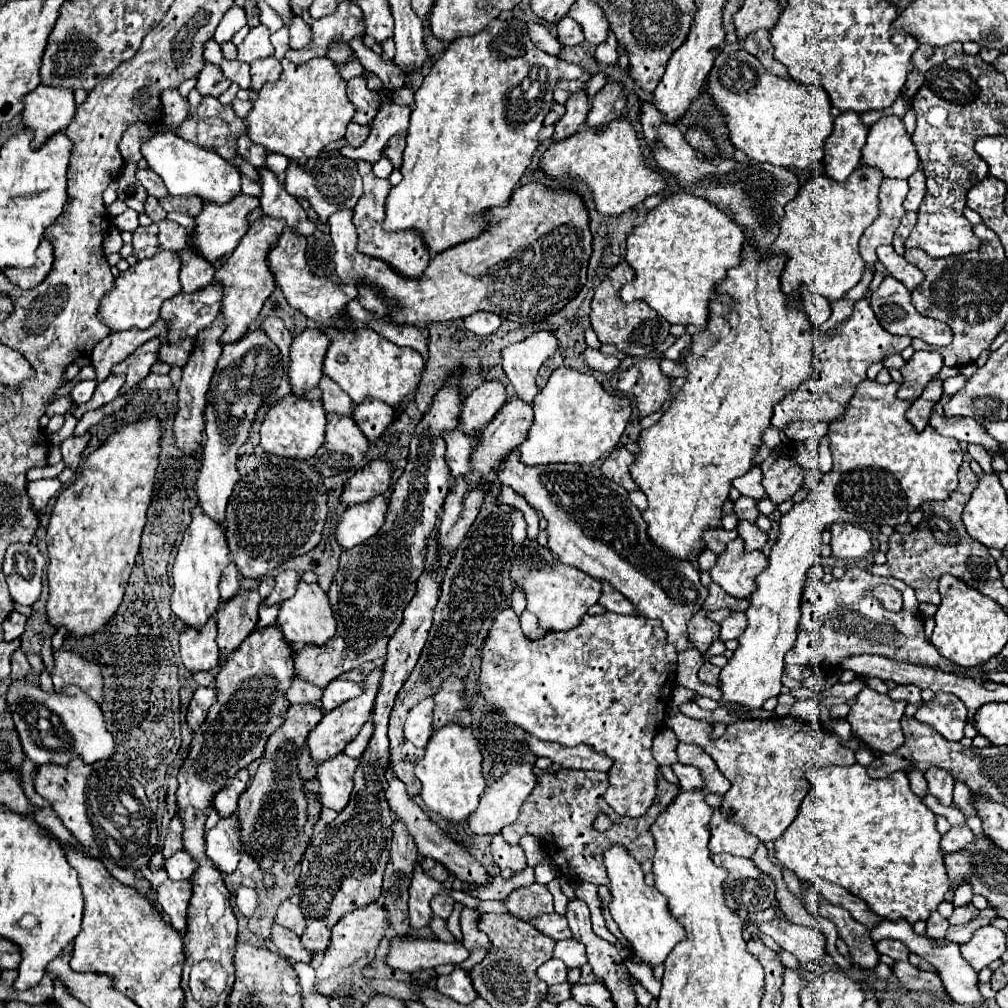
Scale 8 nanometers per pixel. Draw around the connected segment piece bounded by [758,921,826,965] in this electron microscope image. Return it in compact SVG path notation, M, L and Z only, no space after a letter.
M768 921L758 923L758 929L770 935L784 951L792 953L800 965L816 963L826 955L826 937L804 925L794 925L790 921Z

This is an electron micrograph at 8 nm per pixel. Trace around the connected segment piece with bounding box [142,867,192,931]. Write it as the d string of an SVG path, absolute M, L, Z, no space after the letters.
M148 867L142 869L142 875L156 889L158 903L162 911L170 917L170 925L176 931L184 931L186 929L186 909L188 909L188 901L192 895L190 881L172 881L164 869L152 871Z

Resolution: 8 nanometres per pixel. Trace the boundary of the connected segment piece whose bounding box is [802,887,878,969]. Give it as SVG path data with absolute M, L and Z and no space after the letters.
M802 889L802 895L806 897L806 909L812 915L826 917L836 923L838 935L846 941L852 961L860 965L862 969L872 969L878 965L878 953L874 949L874 941L870 939L870 929L862 923L856 923L852 915L844 907L836 907L820 899L816 889Z

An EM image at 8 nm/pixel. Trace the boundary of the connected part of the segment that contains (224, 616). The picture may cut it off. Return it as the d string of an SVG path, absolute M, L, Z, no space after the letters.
M240 591L236 597L232 597L232 601L228 601L228 605L222 605L218 609L216 643L220 649L220 663L228 661L228 657L256 629L260 603L262 599L258 591Z

